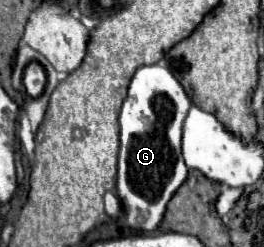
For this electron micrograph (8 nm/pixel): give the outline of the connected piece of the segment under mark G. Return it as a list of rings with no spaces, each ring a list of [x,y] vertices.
[[[162,63],[139,67],[131,77],[127,97],[119,113],[119,173],[117,195],[131,229],[153,231],[165,215],[165,207],[187,177],[181,155],[181,125],[191,101],[169,66]]]

